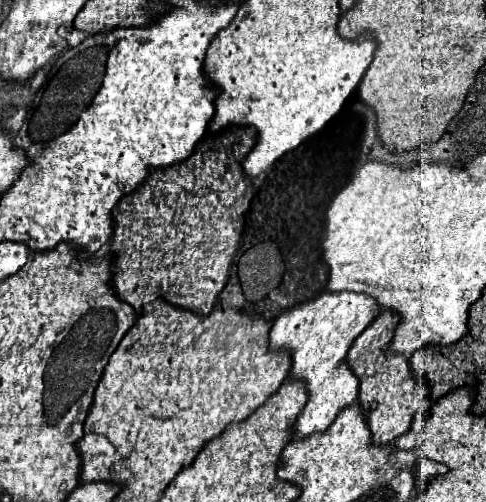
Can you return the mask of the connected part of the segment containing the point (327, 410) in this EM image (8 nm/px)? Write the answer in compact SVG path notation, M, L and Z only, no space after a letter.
M322 292L318 298L308 300L274 320L270 330L270 350L288 350L292 358L290 380L304 382L308 402L298 414L292 434L294 438L306 438L326 428L336 416L358 398L358 378L346 364L346 354L352 342L378 314L376 302L366 294L356 292Z

